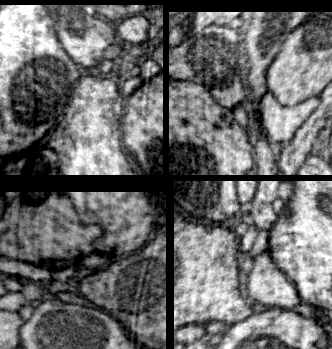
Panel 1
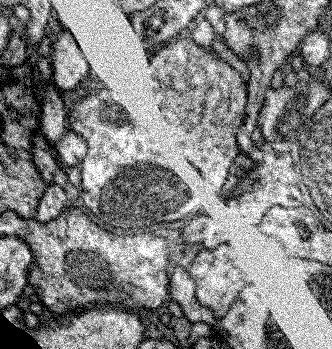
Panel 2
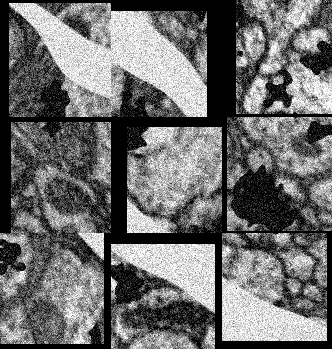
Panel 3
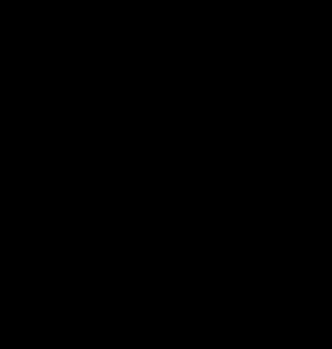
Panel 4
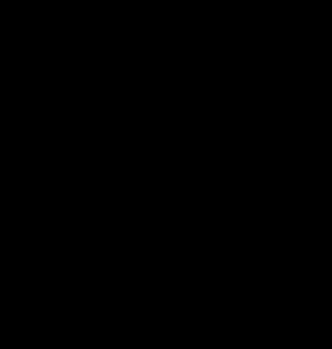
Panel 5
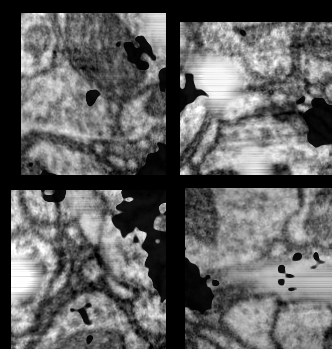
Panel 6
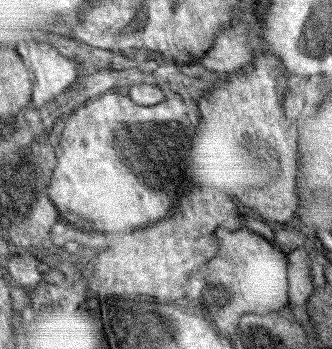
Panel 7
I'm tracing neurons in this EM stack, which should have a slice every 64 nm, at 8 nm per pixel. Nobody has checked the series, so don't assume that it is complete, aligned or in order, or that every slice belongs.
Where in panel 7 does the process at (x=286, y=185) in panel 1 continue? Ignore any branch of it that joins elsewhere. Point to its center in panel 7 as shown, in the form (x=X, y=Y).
(x=140, y=54)

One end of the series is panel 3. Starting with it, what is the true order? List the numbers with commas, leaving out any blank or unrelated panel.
3, 2, 6, 7, 1

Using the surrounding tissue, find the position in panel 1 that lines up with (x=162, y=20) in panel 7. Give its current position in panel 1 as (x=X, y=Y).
(x=320, y=228)

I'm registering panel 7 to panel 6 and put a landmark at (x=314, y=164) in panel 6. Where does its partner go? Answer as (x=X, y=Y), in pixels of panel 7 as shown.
(x=155, y=24)

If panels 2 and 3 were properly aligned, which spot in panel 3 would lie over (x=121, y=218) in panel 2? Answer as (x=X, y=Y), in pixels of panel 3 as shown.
(x=14, y=90)

